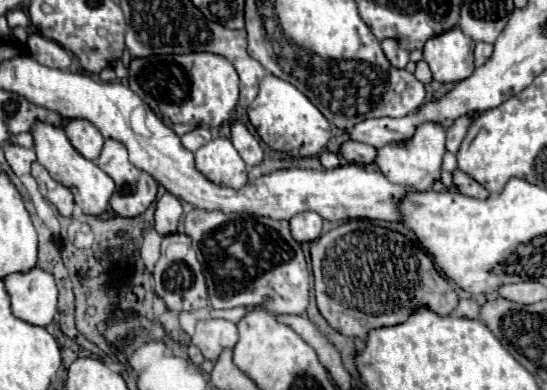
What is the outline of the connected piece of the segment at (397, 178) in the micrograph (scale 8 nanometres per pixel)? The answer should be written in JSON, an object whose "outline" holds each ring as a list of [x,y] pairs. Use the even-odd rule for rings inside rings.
{"outline":[[[427,122],[421,124],[411,140],[403,140],[403,144],[387,144],[377,152],[375,164],[393,184],[413,188],[417,192],[427,192],[441,178],[441,162],[445,154],[445,130],[439,124]]]}

